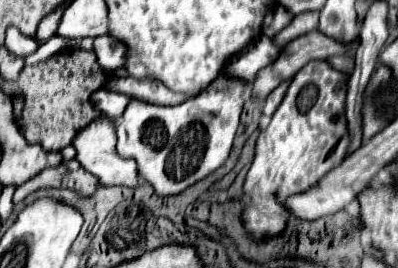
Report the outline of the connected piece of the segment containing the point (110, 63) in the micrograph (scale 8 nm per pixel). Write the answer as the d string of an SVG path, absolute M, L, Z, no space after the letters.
M112 35L96 37L94 39L94 53L98 57L98 63L106 71L116 71L116 69L124 67L126 47L124 47L124 43L120 43L118 39L114 39Z

